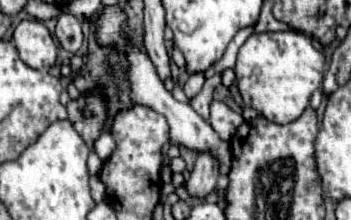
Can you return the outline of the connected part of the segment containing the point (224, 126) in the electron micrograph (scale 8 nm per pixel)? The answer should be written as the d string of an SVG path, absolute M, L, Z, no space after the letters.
M221 101L211 103L211 125L223 139L229 141L231 135L235 133L235 127L239 127L239 123L243 123L241 113L233 111L229 105Z

